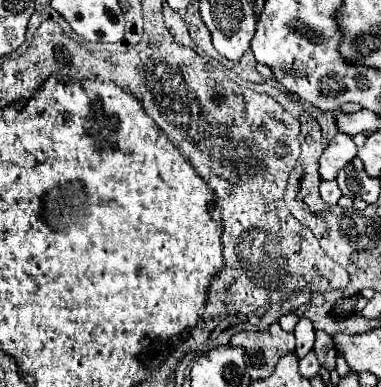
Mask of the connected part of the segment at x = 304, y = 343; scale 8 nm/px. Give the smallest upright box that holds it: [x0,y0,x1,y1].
[294,317,314,359]

